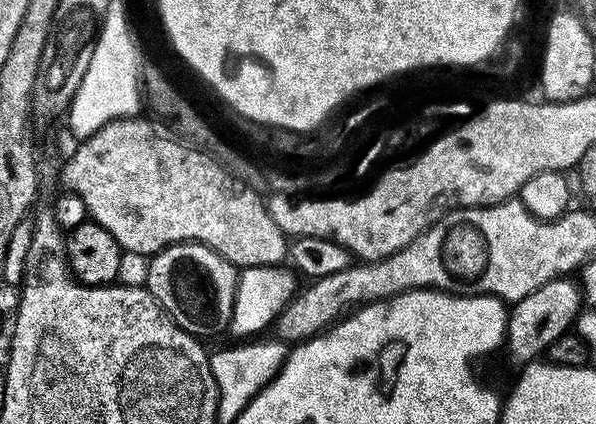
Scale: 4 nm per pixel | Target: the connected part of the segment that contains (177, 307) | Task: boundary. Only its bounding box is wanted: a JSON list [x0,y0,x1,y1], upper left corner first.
[145,242,239,336]

